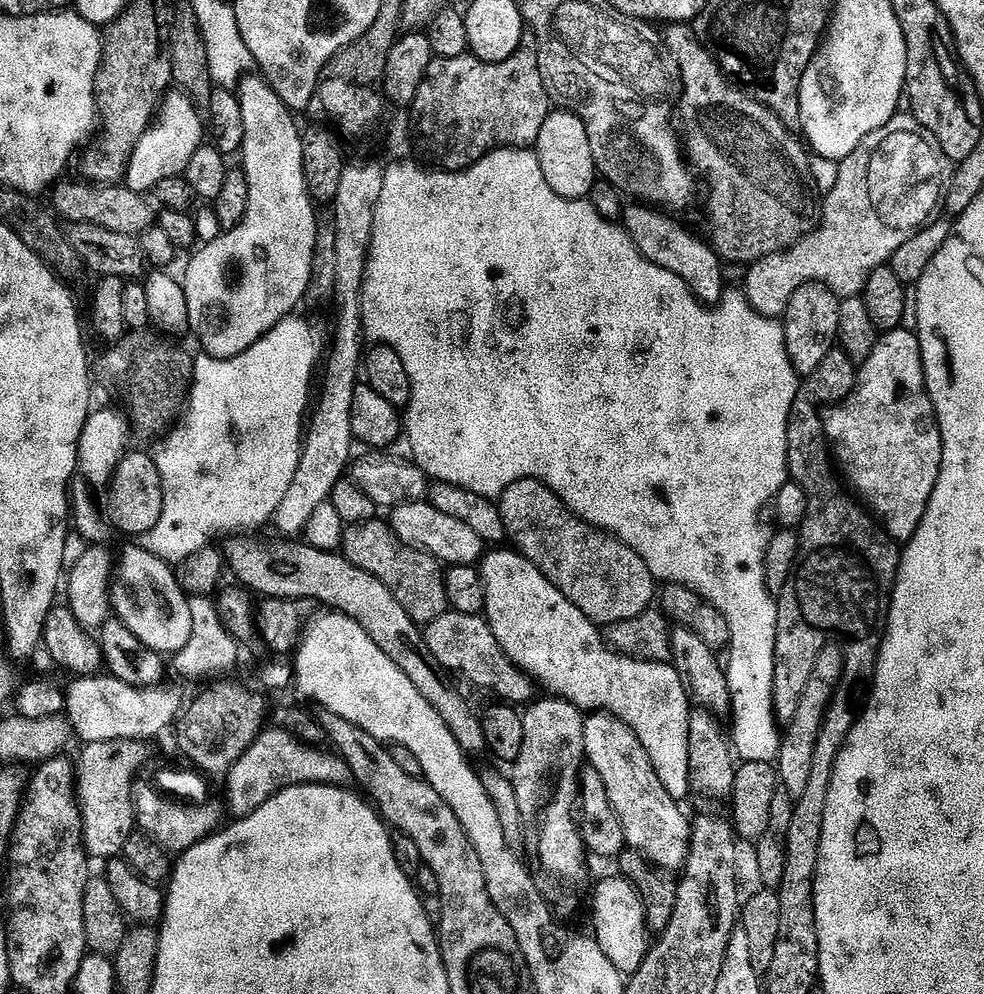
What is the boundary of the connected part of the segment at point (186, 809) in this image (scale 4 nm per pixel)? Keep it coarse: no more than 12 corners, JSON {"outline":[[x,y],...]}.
{"outline":[[144,774],[134,824],[166,853],[183,854],[221,827],[214,802],[177,802]]}

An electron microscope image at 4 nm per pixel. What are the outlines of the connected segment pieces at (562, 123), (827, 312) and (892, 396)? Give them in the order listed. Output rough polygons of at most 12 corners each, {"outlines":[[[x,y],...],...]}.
{"outlines":[[[550,112],[535,142],[547,184],[567,200],[598,182],[585,123]],[[804,284],[782,323],[788,357],[813,376],[840,335],[841,297]],[[885,331],[824,432],[912,540],[944,457],[915,331]]]}

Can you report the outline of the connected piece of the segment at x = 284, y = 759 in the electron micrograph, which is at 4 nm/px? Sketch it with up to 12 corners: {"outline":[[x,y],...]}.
{"outline":[[281,728],[262,731],[229,770],[233,817],[295,784],[349,779]]}

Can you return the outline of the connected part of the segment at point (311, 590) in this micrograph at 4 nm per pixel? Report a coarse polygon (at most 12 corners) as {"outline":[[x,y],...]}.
{"outline":[[307,542],[226,548],[261,597],[352,616],[440,704],[421,625],[374,574]]}

